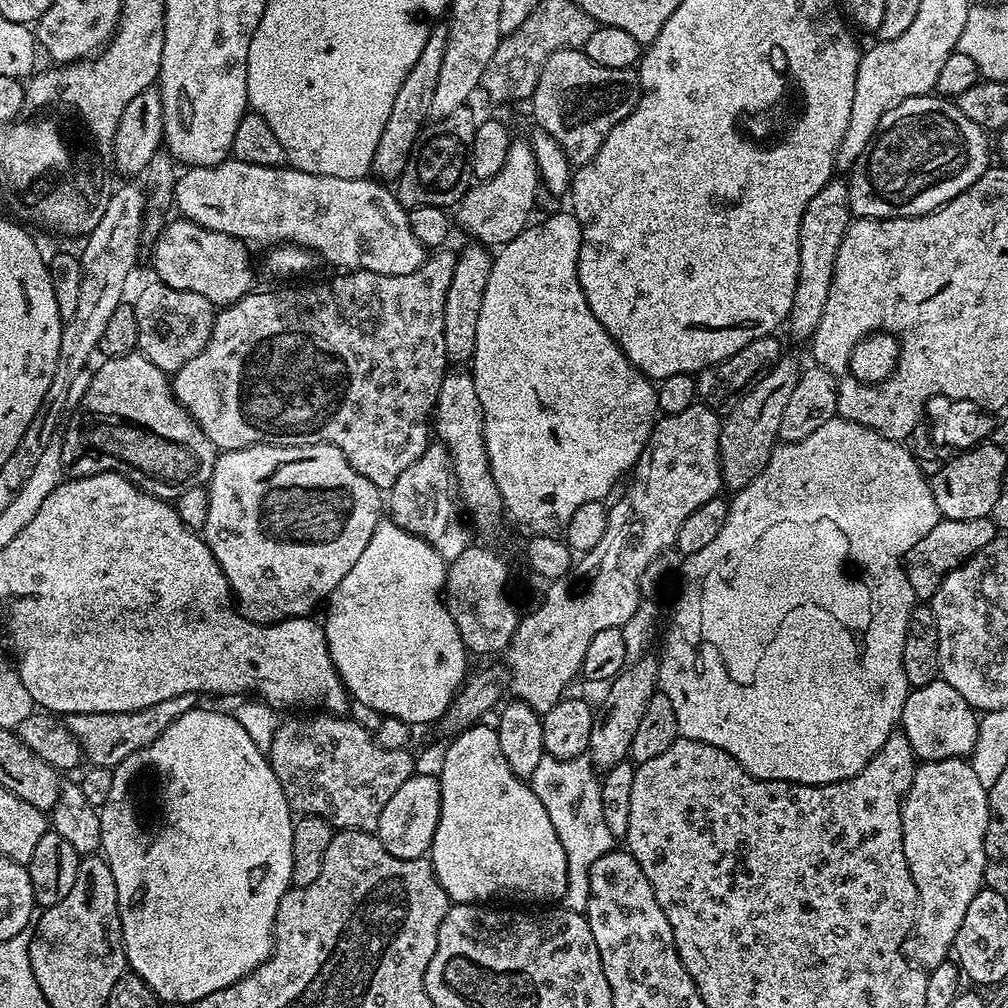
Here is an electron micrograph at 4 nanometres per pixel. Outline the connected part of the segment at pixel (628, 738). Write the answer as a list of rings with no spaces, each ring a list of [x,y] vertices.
[[[645,654],[625,664],[624,669],[607,685],[608,693],[605,694],[600,708],[598,704],[592,718],[590,746],[586,753],[593,768],[607,770],[629,759],[634,730],[638,730],[638,722],[646,711],[650,698],[658,691],[659,683],[660,661],[655,655]]]

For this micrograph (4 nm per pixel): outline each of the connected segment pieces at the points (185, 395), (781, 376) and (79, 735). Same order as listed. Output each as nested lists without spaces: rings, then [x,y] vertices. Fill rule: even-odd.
[[[436,250],[425,259],[418,270],[410,274],[374,274],[363,270],[348,270],[336,274],[333,280],[312,284],[309,288],[284,288],[281,292],[253,290],[238,302],[221,307],[212,323],[212,333],[206,346],[190,362],[186,362],[171,377],[170,383],[176,400],[198,422],[208,435],[212,445],[220,452],[238,450],[255,444],[333,444],[346,454],[350,466],[381,490],[391,490],[402,470],[414,466],[427,450],[434,432],[434,413],[438,390],[442,390],[442,378],[449,371],[446,342],[442,338],[442,322],[446,310],[446,290],[450,290],[450,278],[454,274],[457,253]]]
[[[788,354],[781,355],[780,361],[734,406],[732,411],[723,417],[720,426],[720,479],[729,493],[742,491],[762,470],[766,470],[766,462],[770,462],[770,454],[775,450],[782,426],[782,410],[786,410],[786,402],[790,394],[794,394],[794,386],[798,382],[802,364]]]
[[[182,694],[178,698],[166,698],[166,702],[154,702],[154,706],[146,706],[142,710],[133,712],[73,712],[67,717],[66,723],[68,729],[74,734],[74,738],[80,743],[83,759],[91,767],[114,769],[126,758],[130,758],[130,754],[150,746],[150,742],[154,742],[154,738],[158,738],[158,734],[162,734],[162,730],[166,730],[170,722],[182,718],[182,714],[197,707],[197,704],[198,700],[195,695]]]

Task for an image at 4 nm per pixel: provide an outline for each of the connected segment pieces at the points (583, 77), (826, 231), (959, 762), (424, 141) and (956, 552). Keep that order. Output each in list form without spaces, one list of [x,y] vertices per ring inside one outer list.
[[[560,48],[542,66],[530,107],[540,123],[539,131],[550,134],[573,165],[579,166],[602,150],[606,134],[636,109],[641,95],[640,73],[635,67],[598,66],[581,49]]]
[[[847,179],[829,180],[818,194],[814,194],[814,198],[808,200],[798,230],[798,286],[794,286],[794,302],[786,321],[786,329],[796,340],[811,341],[818,330],[818,322],[822,322],[822,310],[826,310],[826,298],[834,278],[838,246],[842,246],[842,238],[853,219]]]
[[[964,758],[926,760],[917,767],[914,782],[900,805],[902,814],[902,834],[904,853],[918,890],[916,920],[912,923],[912,933],[904,942],[903,951],[911,963],[931,970],[942,961],[949,959],[956,943],[958,926],[966,918],[966,906],[974,894],[985,887],[984,867],[986,866],[986,830],[988,829],[988,789],[978,782],[974,766]]]
[[[465,106],[454,110],[454,114],[433,119],[420,132],[406,166],[394,184],[396,198],[405,208],[438,206],[448,210],[459,205],[460,199],[468,193],[474,180],[470,166],[470,146],[474,146],[474,130],[478,123],[478,116],[470,109]]]
[[[986,516],[982,518],[962,518],[961,520],[941,520],[936,523],[934,530],[909,550],[902,563],[904,573],[914,590],[917,601],[931,601],[932,595],[938,590],[940,583],[948,572],[953,572],[958,566],[962,566],[982,546],[986,546],[991,540],[997,539],[998,529],[994,521]]]

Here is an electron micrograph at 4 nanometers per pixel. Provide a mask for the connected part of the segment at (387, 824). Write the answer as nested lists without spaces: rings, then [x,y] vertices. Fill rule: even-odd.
[[[413,774],[409,780],[398,786],[397,792],[386,802],[382,818],[378,818],[375,835],[379,836],[382,846],[394,854],[394,858],[413,860],[419,856],[427,857],[432,850],[434,830],[440,817],[440,781],[435,775],[420,776]]]

